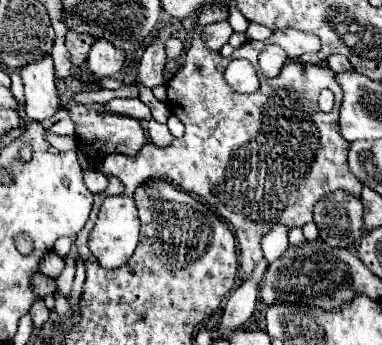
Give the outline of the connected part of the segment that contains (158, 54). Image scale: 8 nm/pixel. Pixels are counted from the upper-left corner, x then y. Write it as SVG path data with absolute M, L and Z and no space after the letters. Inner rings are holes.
M164 27L158 31L158 37L152 41L152 45L148 45L142 53L140 59L140 67L138 67L138 81L148 87L154 89L158 85L162 85L162 77L164 77L164 61L166 61L166 53L164 53L164 43L166 39L172 37L172 27Z

